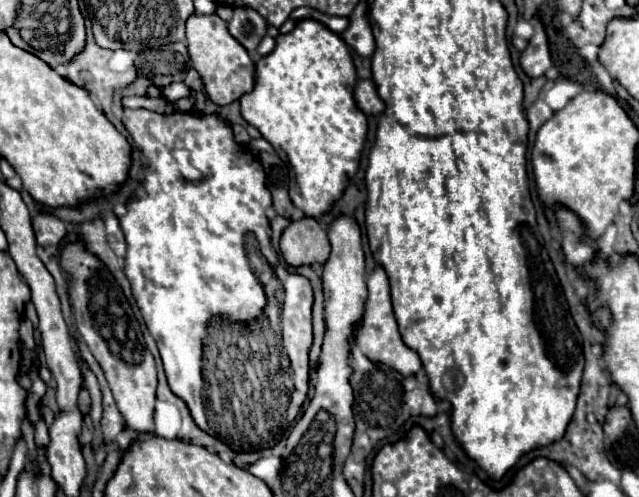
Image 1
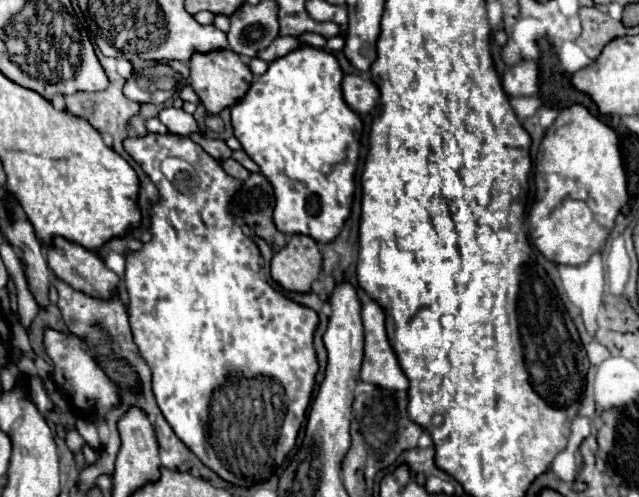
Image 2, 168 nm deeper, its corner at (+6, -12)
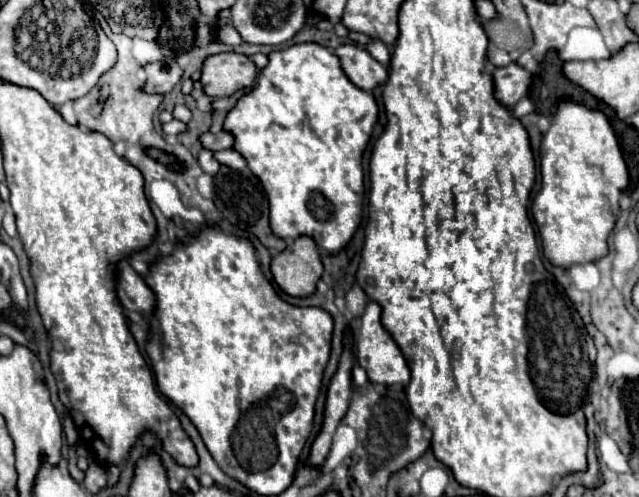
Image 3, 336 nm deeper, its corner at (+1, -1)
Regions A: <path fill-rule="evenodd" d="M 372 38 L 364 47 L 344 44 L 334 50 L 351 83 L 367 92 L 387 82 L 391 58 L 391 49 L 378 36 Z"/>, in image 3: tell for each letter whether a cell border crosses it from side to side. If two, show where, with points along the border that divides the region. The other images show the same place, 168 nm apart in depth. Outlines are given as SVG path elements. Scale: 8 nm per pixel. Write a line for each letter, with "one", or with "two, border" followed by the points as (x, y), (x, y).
A: two, border (363, 48), (375, 59), (387, 68)

